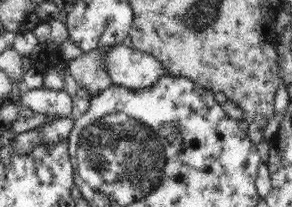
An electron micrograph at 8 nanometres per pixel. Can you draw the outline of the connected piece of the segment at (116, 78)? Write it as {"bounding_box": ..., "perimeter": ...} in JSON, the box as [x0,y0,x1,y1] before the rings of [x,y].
{"bounding_box":[101,44,166,88],"perimeter":[[[122,44],[107,46],[101,56],[113,83],[126,88],[151,87],[166,73],[163,62],[134,47]]]}

